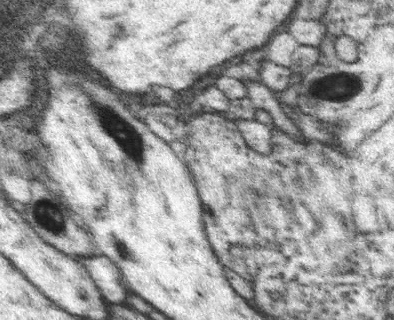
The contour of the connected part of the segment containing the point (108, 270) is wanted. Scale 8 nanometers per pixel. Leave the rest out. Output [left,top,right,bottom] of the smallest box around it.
[81,255,130,304]

